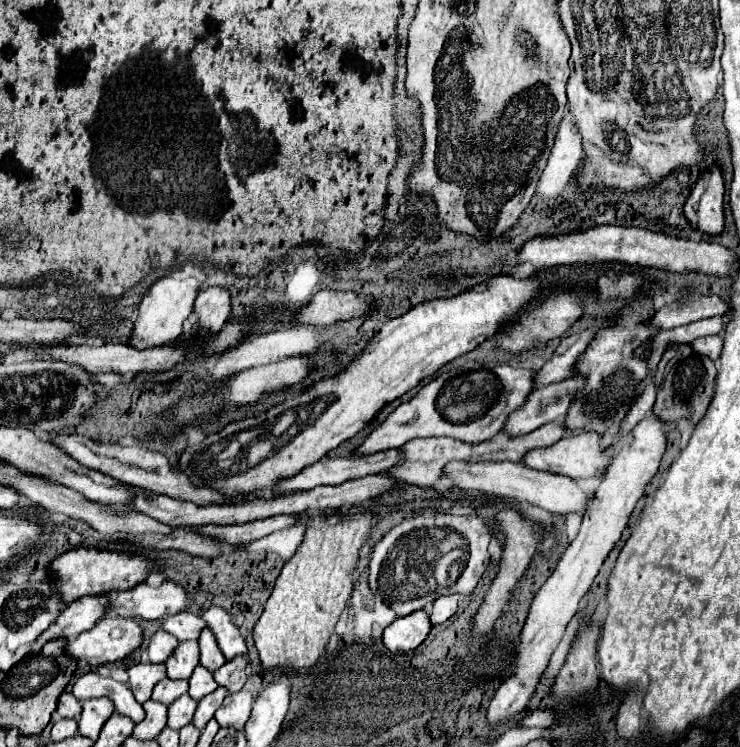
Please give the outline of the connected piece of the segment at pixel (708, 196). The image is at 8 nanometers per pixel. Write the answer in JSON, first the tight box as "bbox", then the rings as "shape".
{"bbox":[685,168,723,234],"shape":[[[719,168],[703,172],[685,204],[685,216],[693,228],[709,234],[723,230],[723,178]]]}

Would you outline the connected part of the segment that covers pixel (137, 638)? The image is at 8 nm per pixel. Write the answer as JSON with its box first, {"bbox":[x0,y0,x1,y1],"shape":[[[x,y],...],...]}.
{"bbox":[65,618,141,666],"shape":[[[101,618],[91,630],[79,634],[75,640],[67,642],[65,646],[65,654],[75,658],[75,660],[85,660],[91,666],[99,666],[99,664],[107,664],[107,662],[117,662],[123,660],[125,656],[129,656],[137,646],[141,644],[141,628],[137,622],[129,620],[129,618]]]}

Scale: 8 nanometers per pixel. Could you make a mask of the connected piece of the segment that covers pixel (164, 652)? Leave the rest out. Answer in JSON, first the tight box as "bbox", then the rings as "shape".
{"bbox":[149,630,179,662],"shape":[[[157,630],[153,636],[151,636],[151,642],[149,642],[149,660],[151,662],[165,662],[171,652],[175,650],[175,646],[179,644],[177,638],[173,638],[171,634],[167,634],[165,630]]]}

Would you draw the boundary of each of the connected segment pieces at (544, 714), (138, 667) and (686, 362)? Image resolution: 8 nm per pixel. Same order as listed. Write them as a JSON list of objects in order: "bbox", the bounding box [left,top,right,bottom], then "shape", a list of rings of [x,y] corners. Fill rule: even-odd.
[{"bbox":[521,710,557,728],"shape":[[[535,710],[533,714],[525,716],[521,724],[525,728],[549,728],[555,722],[557,722],[557,716],[553,712],[549,712],[549,710]]]},{"bbox":[127,664,165,704],"shape":[[[133,664],[127,672],[133,696],[139,704],[143,704],[151,698],[155,684],[165,678],[165,664]]]},{"bbox":[653,344,717,426],"shape":[[[689,344],[671,346],[665,350],[659,368],[653,376],[655,388],[657,388],[657,400],[653,406],[653,412],[657,420],[675,426],[679,420],[687,418],[693,424],[699,424],[713,400],[715,392],[715,378],[717,378],[717,366],[707,356],[695,354],[689,350]]]}]

